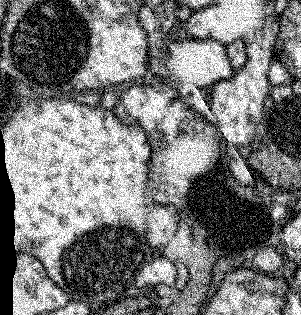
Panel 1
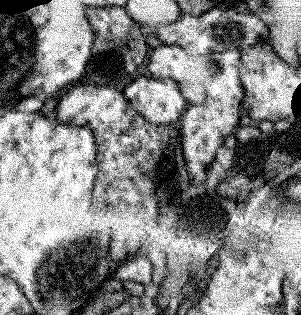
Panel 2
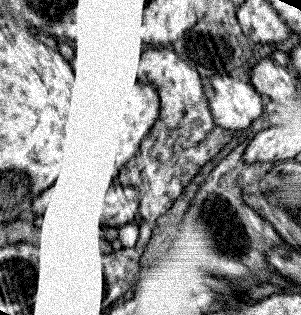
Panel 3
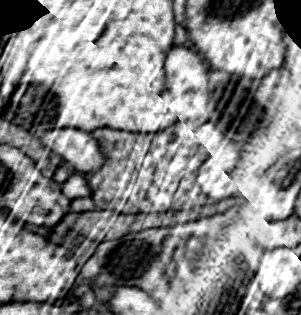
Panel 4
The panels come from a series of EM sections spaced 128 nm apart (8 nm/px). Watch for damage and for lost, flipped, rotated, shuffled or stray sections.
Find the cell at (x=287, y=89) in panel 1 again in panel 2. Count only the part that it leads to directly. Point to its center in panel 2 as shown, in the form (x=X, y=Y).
(x=246, y=135)

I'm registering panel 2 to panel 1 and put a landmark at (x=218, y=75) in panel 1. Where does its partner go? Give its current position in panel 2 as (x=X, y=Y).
(x=184, y=112)

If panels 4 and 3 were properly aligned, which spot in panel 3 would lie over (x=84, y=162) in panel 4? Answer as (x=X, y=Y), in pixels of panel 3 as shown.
(x=118, y=210)

